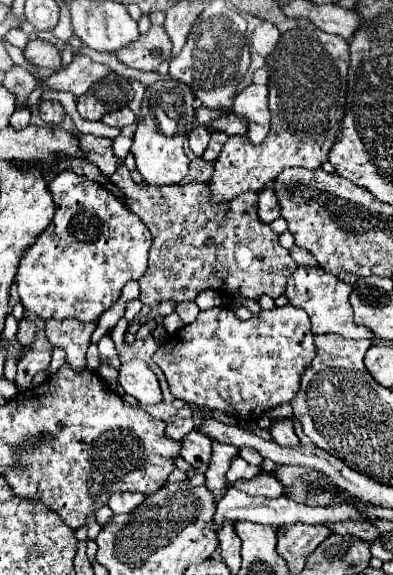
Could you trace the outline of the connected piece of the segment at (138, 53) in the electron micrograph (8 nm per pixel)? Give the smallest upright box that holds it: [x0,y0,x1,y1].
[115,26,171,70]

